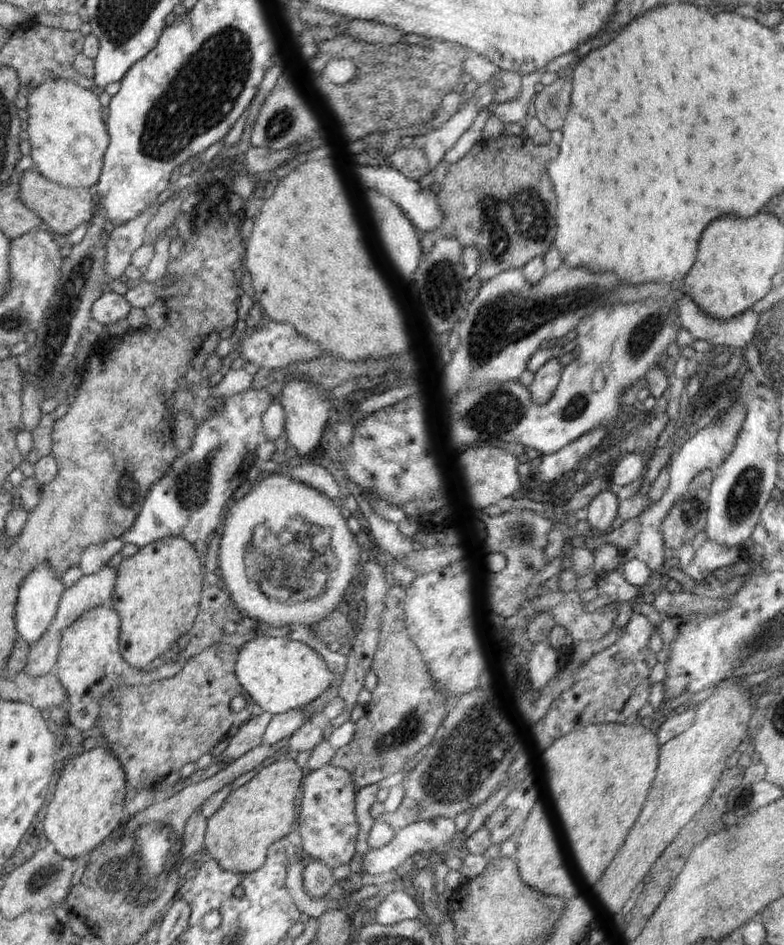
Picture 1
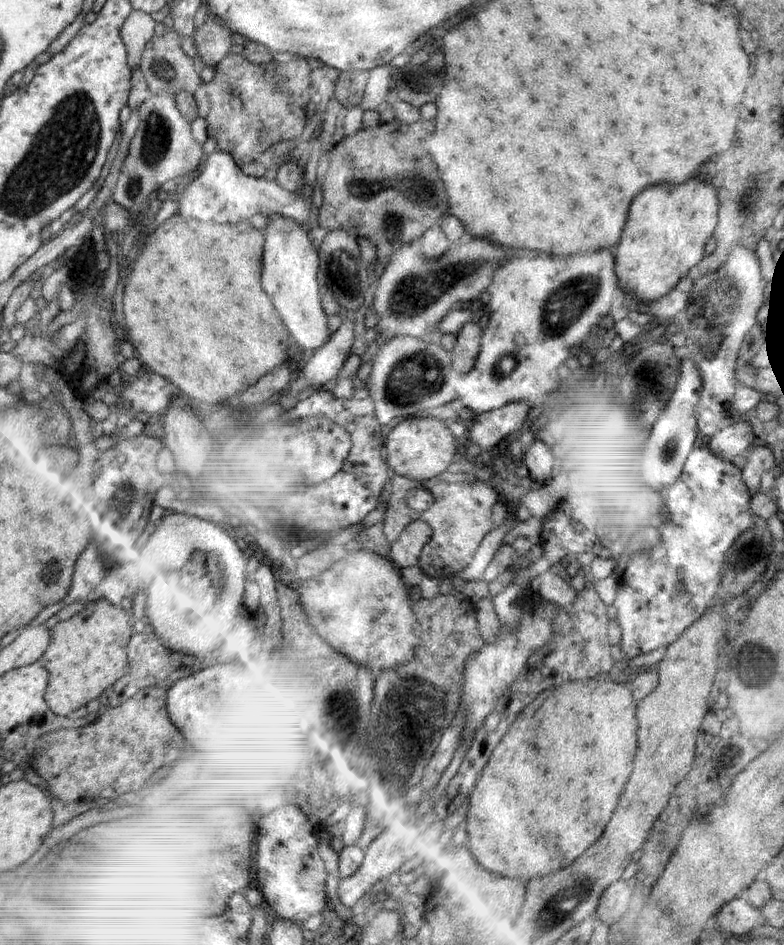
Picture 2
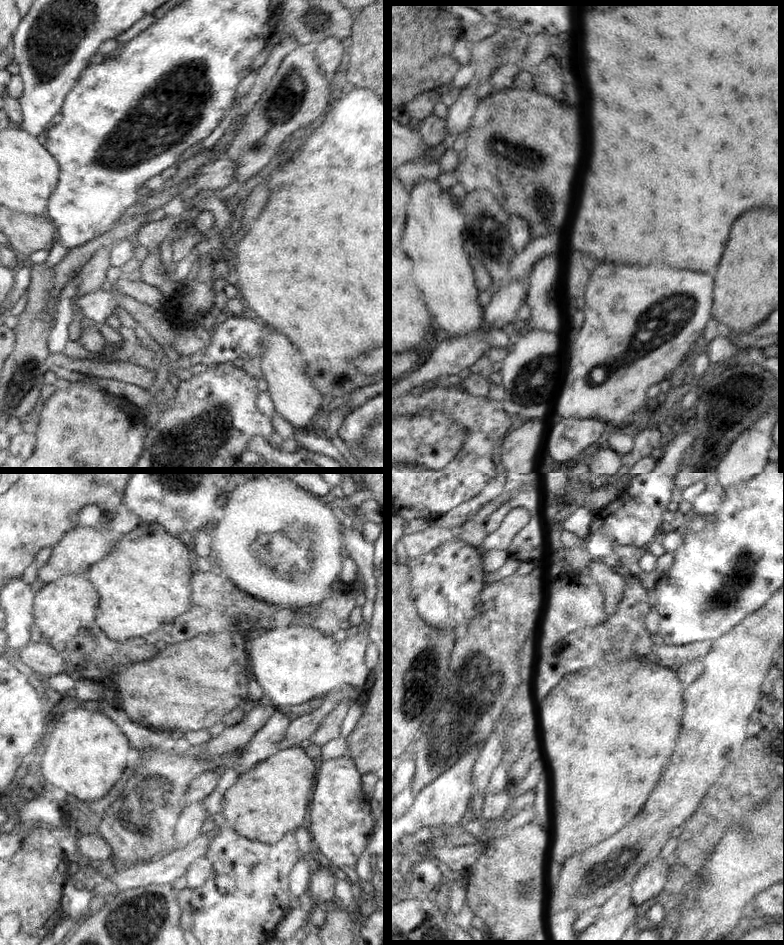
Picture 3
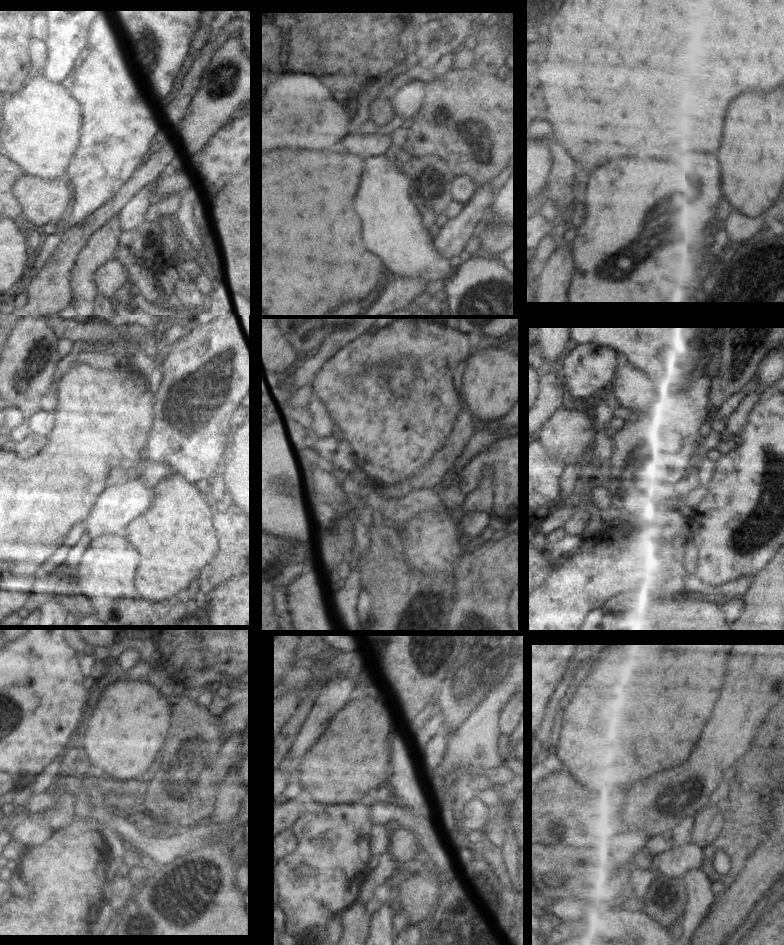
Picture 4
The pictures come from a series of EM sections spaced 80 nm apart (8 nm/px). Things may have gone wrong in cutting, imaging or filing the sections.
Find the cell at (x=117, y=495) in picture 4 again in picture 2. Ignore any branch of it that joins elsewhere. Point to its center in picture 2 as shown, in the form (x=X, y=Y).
(x=27, y=649)

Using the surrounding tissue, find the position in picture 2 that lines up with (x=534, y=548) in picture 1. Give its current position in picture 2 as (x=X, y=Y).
(x=485, y=508)

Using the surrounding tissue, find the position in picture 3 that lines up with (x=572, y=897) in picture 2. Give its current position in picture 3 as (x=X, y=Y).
(x=607, y=874)

